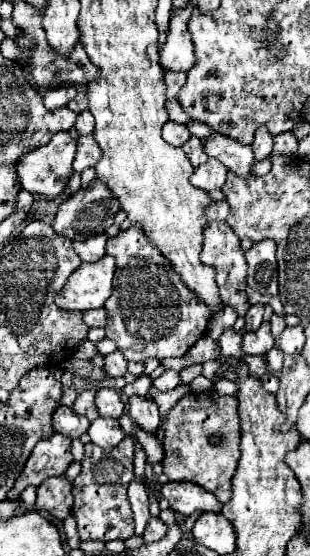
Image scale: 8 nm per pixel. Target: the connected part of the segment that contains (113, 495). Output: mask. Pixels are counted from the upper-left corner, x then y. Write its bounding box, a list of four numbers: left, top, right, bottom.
[73,436,133,540]

